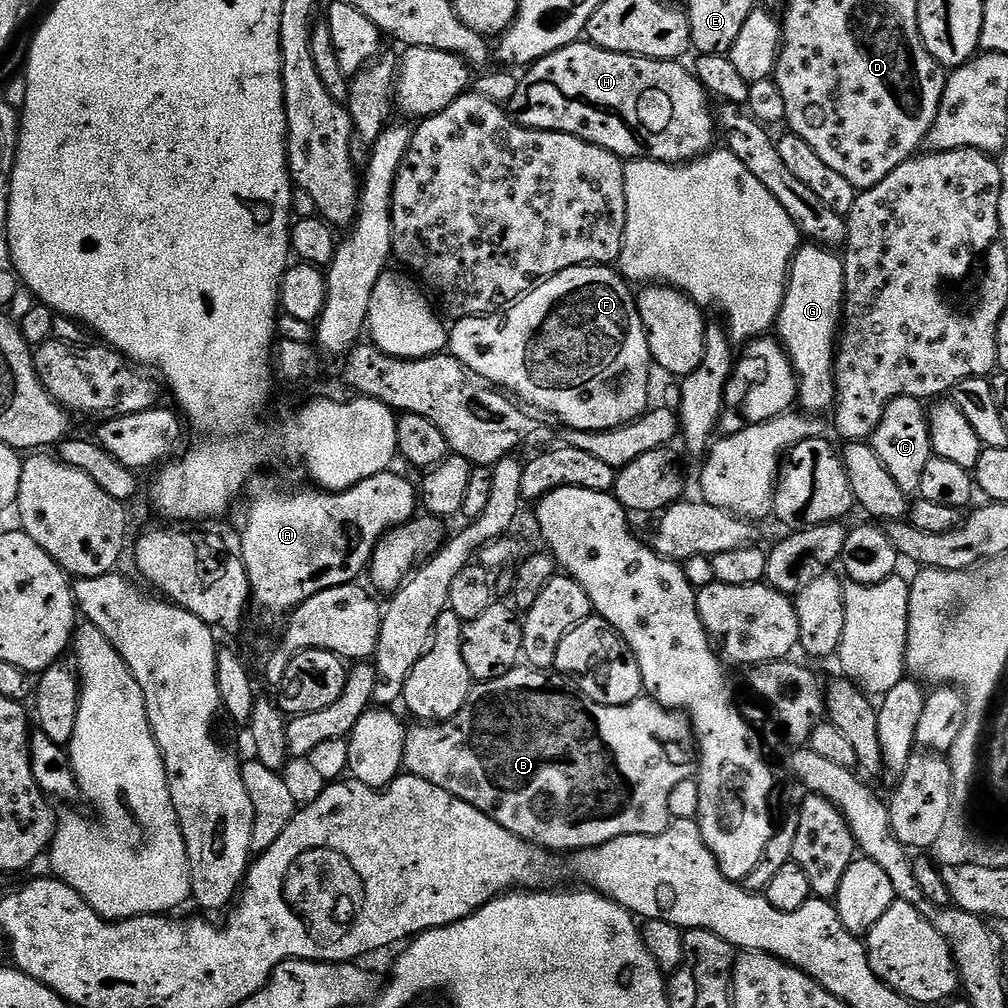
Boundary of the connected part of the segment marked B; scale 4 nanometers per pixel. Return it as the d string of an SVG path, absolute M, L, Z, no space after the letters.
M517 666L498 678L477 683L468 695L467 704L454 718L439 722L416 722L413 728L411 726L407 729L403 767L413 776L426 778L426 782L434 782L434 786L442 786L442 790L454 794L454 798L470 802L470 806L482 810L482 814L494 818L494 822L527 844L535 844L537 848L551 850L556 854L571 854L581 848L597 848L599 844L619 836L662 834L662 830L666 830L673 819L670 812L671 791L683 780L693 779L694 765L698 760L698 745L688 717L663 708L651 698L641 698L626 706L596 704L575 691L568 692L567 686L559 679L563 680L559 675L549 674L539 668Z

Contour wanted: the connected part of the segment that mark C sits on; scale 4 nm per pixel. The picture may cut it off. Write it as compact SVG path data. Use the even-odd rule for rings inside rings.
M909 396L894 398L890 406L886 406L882 422L878 422L878 430L874 430L870 441L874 454L882 458L882 466L890 470L894 482L898 482L898 486L909 494L919 493L922 470L933 456L928 413L929 409L923 400Z

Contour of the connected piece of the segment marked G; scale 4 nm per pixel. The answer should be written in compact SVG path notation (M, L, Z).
M801 247L792 259L788 288L784 292L782 310L776 319L774 332L796 372L799 381L798 404L805 413L824 414L836 403L836 383L832 370L838 351L838 333L842 328L843 306L843 259L827 248Z

